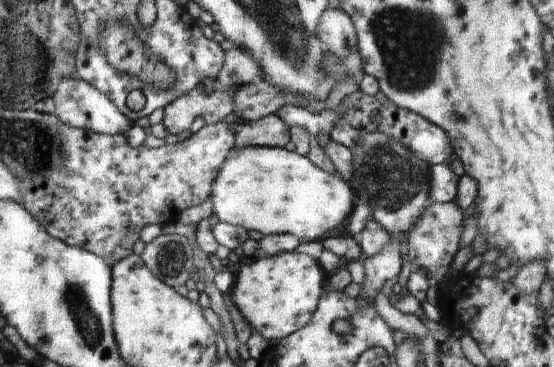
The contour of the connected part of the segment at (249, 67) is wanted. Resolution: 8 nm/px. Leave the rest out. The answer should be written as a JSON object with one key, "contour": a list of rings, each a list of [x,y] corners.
{"contour":[[[236,45],[225,53],[223,67],[219,69],[216,80],[218,85],[234,90],[239,86],[261,79],[261,73],[263,71],[259,63],[247,51],[243,51],[243,47]]]}

